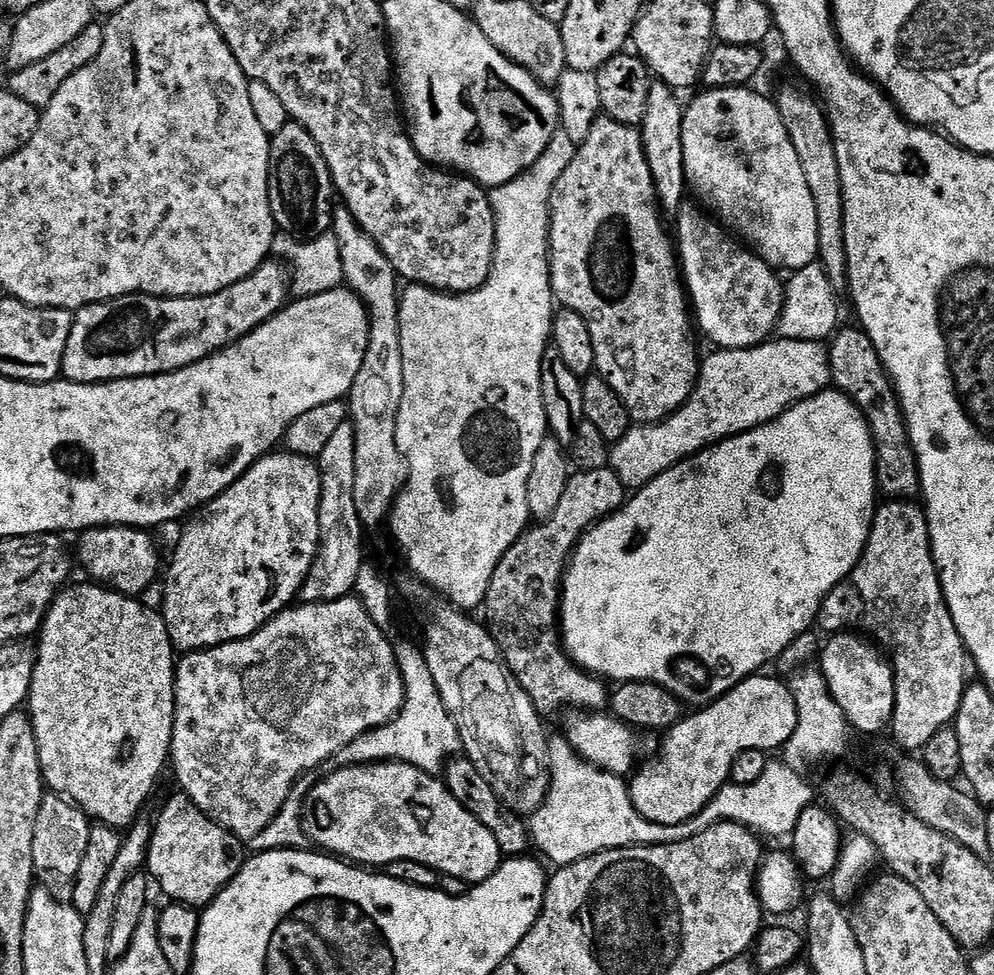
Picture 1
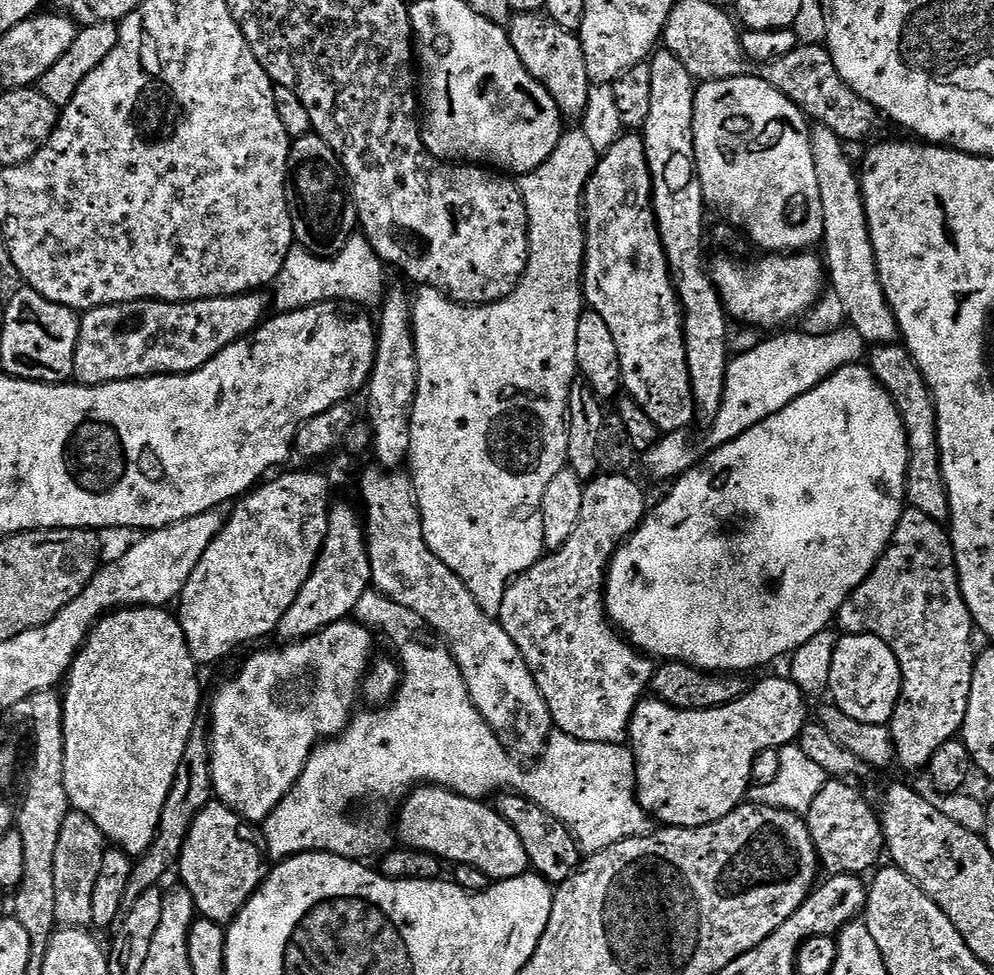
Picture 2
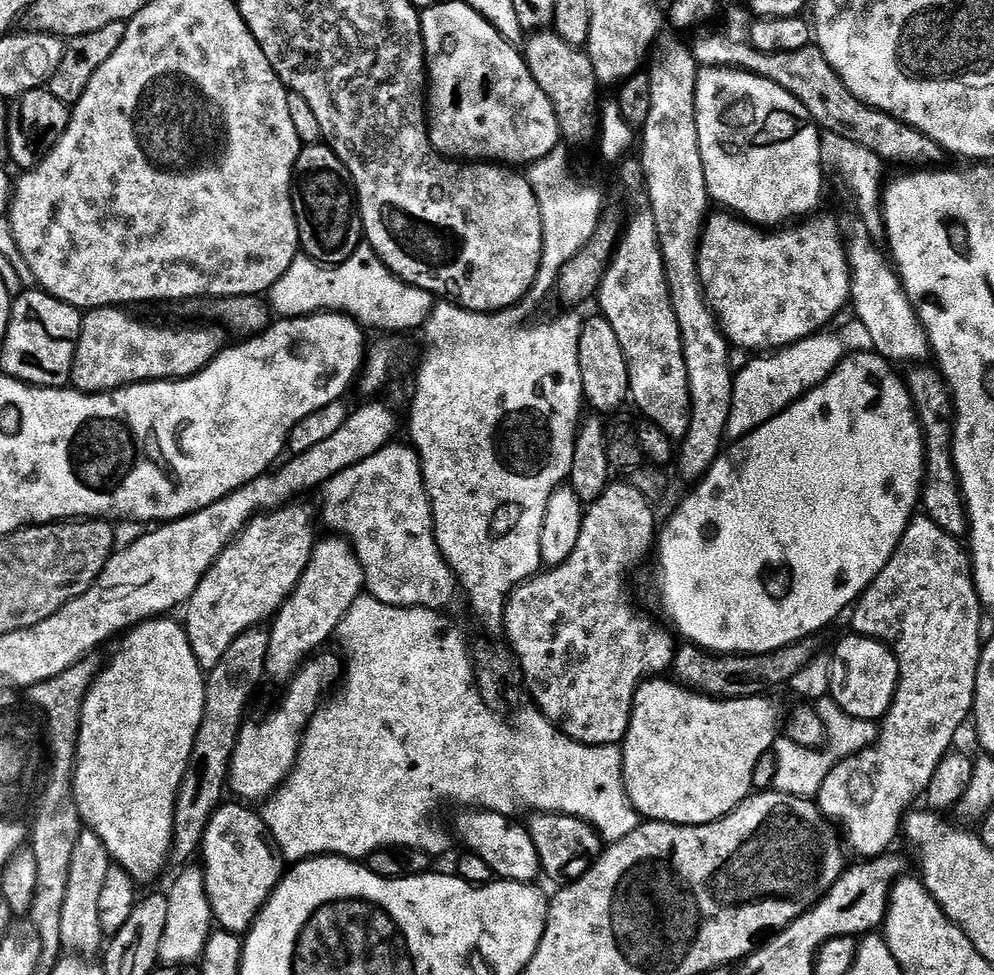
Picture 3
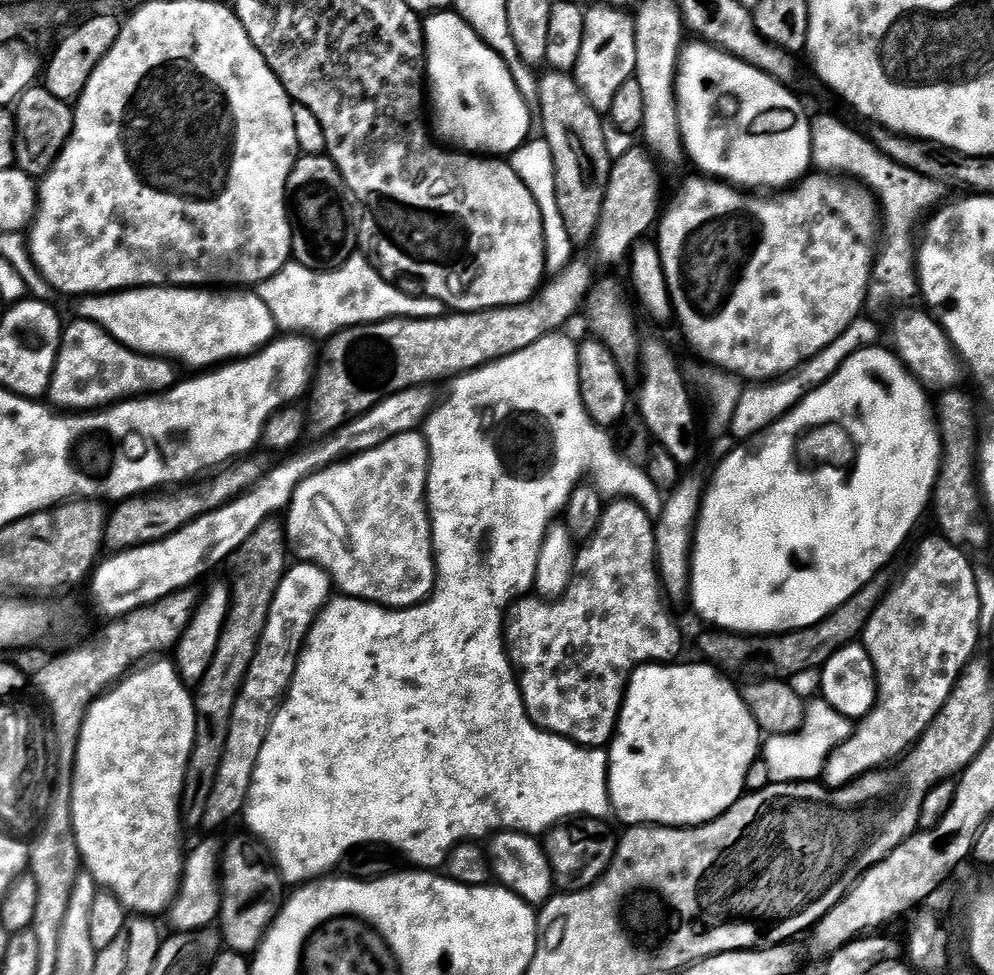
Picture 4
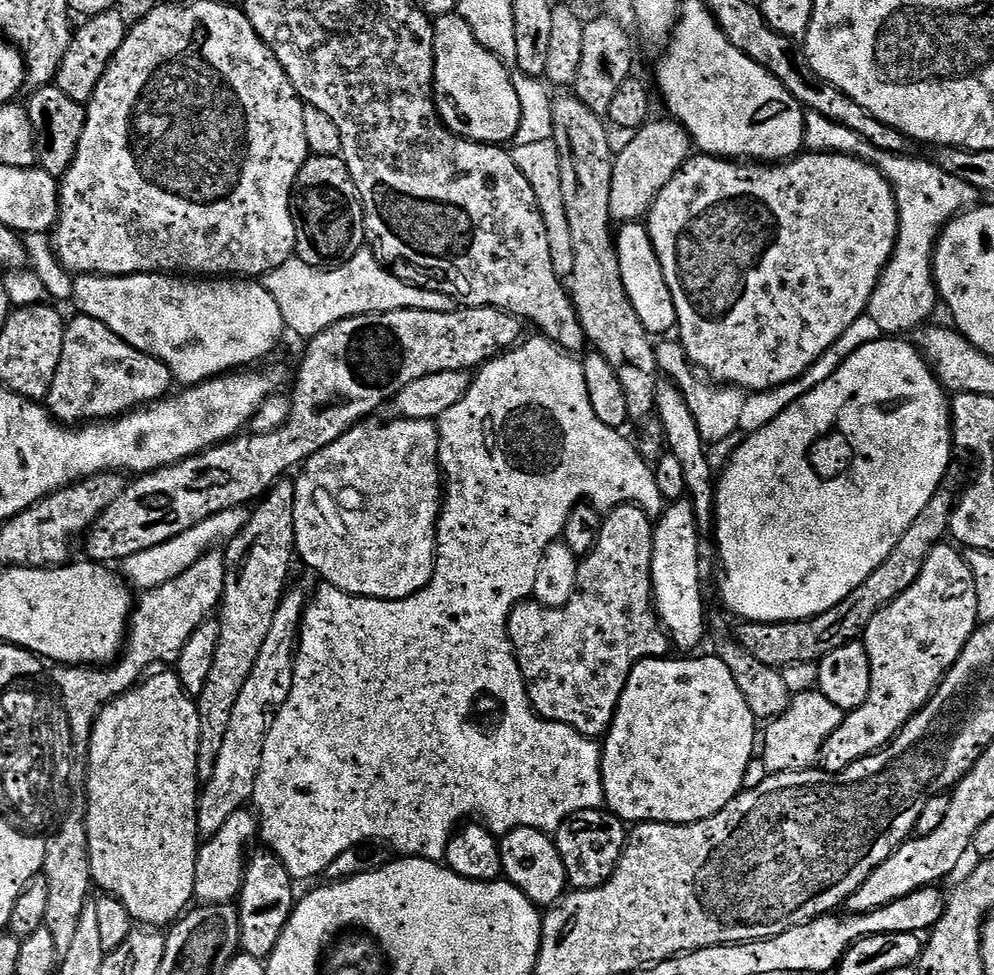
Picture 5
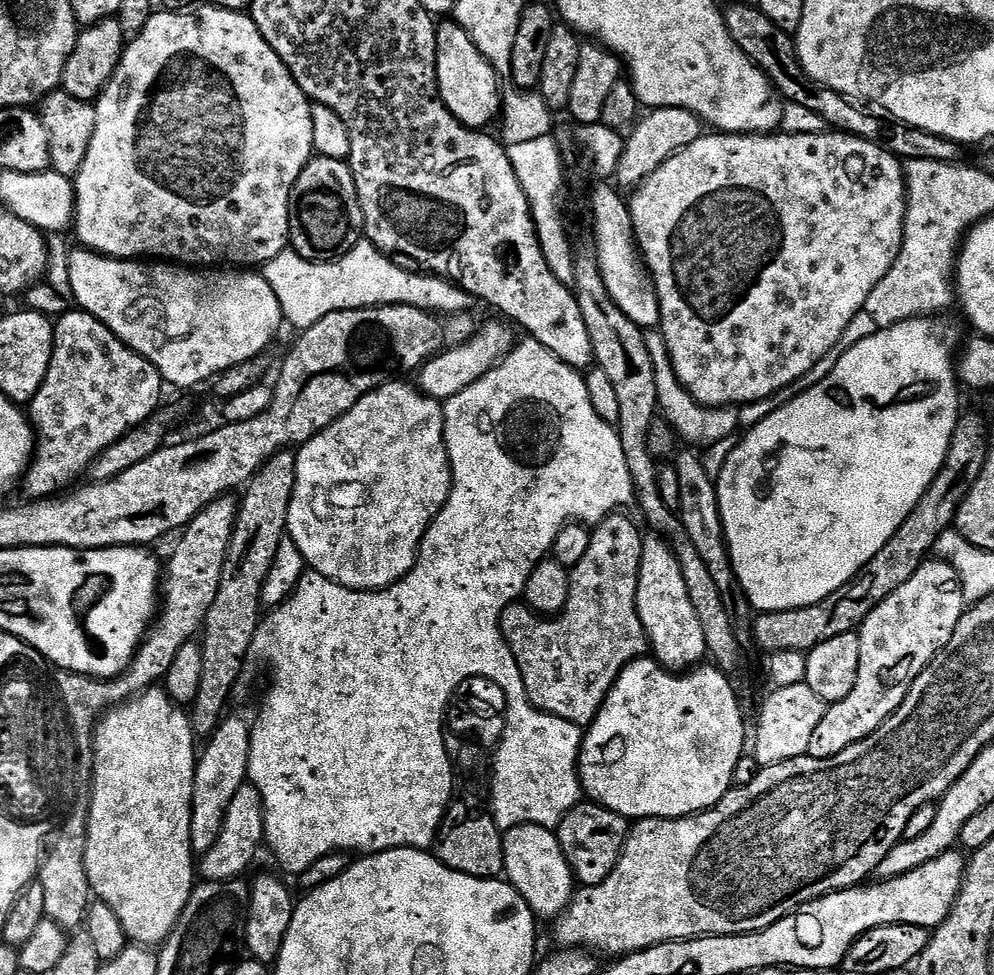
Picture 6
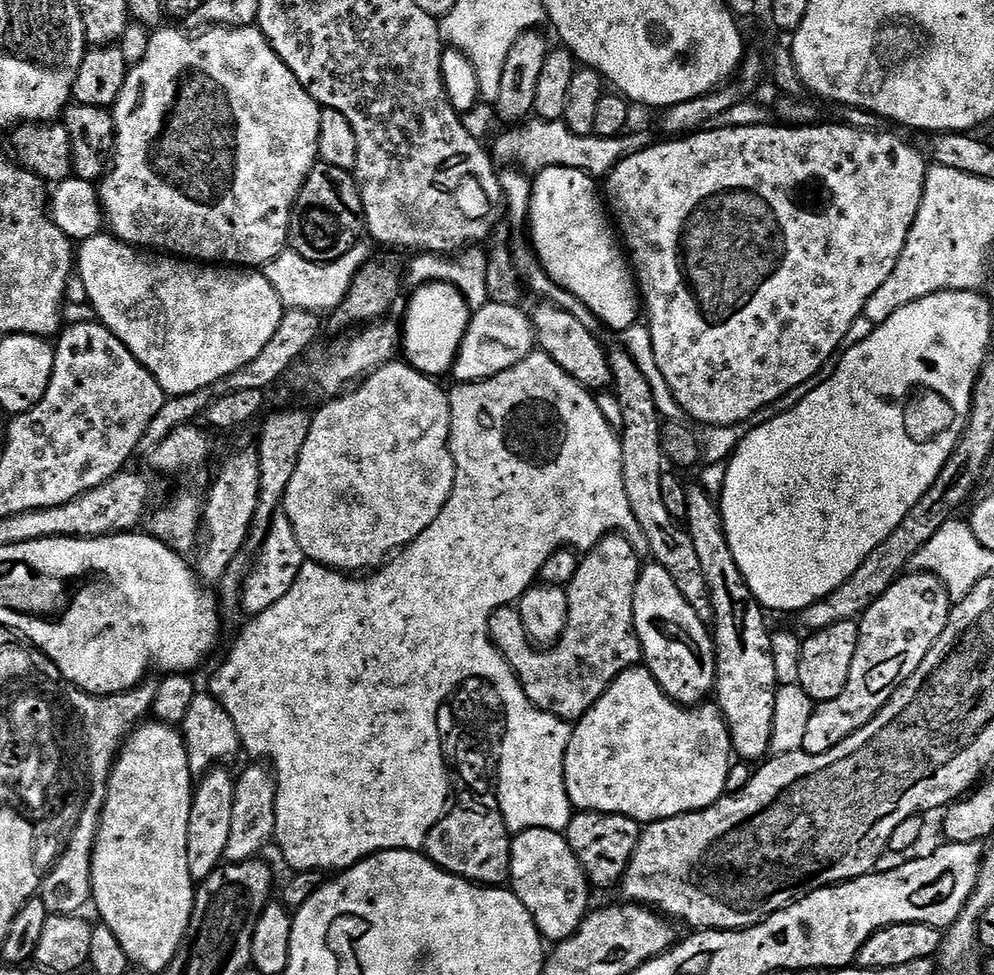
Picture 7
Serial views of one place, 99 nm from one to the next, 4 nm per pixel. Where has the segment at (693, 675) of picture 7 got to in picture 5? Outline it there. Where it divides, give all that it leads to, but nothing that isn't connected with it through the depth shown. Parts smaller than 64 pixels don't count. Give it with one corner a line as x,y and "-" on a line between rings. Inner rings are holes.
684,498
669,503
652,530
652,603
669,641
680,648
698,647
704,628
706,632
704,602
700,598
700,540
696,537
696,531
696,515
692,512
691,503

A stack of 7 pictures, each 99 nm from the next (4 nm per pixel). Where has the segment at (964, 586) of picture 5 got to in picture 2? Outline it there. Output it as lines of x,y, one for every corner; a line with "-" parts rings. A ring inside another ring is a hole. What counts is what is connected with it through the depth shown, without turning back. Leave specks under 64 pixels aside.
909,507
901,516
898,526
894,530
892,540
888,544
888,549
880,555
880,560
873,566
871,574
869,574
861,584
856,587
848,596
848,601
841,606
838,613
838,625
840,624
840,632
851,634
853,636
877,636
882,638
882,642
886,642
886,646
890,646
890,650
894,654
894,658
898,658
898,666
900,667
900,697
896,703
896,709
892,714
890,721
890,731
892,744
895,748
895,759
898,764
904,768
921,768
927,769
931,762
932,755
944,743
951,741
953,737
961,731
963,719
966,718
966,706
968,687
970,686
970,678
972,674
972,664
968,651
972,648
972,632
974,633
974,621
970,610
966,606
966,602
960,593
960,580
956,577
956,566
952,559
952,545
950,536
947,531
944,532
937,521
932,520
929,516
923,516
918,509
-
840,778
829,779
806,813
808,833
816,847
819,867
823,871
825,868
829,877
855,876
864,874
867,868
875,869
876,859
880,852
882,856
884,848
884,833
874,808
864,801
858,789
848,784
851,783

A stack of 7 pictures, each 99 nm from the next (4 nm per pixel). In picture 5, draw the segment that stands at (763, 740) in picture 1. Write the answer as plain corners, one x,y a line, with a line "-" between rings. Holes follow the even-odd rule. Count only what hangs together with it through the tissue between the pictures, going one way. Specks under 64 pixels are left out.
714,654
700,656
697,660
672,660
673,658
645,658
632,668
624,693
616,707
612,725
602,740
600,754
600,782
604,785
604,804
607,811
620,817
625,822
651,822
653,824
696,824
699,820
708,820
723,812
733,803
732,800
745,787
744,775
748,772
748,763
752,760
752,751
758,748
758,718
746,706
746,698
742,698
742,690
738,690
738,682
734,682
734,674
726,670
726,662
722,662

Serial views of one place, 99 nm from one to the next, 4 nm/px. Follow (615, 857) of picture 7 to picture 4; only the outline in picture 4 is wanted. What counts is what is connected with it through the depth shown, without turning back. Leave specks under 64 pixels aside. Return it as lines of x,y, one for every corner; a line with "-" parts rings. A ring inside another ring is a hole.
573,818
567,822
559,823
547,833
546,851
548,853
548,863
552,866
554,884
560,890
579,890
588,888
591,884
603,876
605,870
612,864
612,859
616,856
616,845
618,843
617,833
612,833
612,828
600,818

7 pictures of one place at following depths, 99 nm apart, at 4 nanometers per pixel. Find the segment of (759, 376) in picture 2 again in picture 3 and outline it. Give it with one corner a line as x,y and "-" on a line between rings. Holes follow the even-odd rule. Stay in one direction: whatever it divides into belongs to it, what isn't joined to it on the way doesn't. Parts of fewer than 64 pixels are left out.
853,319
851,323
841,332
821,330
815,336
807,336
797,344
791,344
789,348
752,358
741,372
737,371
732,381
728,436
739,438
770,422
770,418
805,396
810,389
817,388
845,356
853,352
873,351
866,326
862,326
862,322
857,319

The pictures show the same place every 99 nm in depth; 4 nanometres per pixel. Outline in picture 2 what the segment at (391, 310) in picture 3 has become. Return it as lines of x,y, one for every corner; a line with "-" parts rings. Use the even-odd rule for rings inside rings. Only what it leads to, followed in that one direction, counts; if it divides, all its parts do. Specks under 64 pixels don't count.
356,234
346,240
343,241
344,249
342,244
335,254
313,256
299,246
289,251
284,257
282,270
274,281
276,293
272,300
276,303
277,313
302,310
315,304
343,302
348,306
356,306
352,304
368,304
371,300
381,299
382,274
386,270
380,257
373,252
363,235

